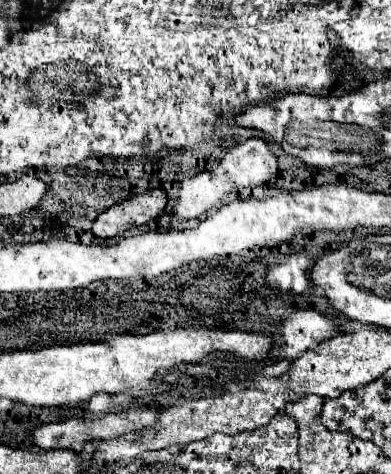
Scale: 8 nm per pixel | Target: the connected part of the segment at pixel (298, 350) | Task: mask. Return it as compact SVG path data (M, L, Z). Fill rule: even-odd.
M299 310L281 322L279 332L283 334L281 352L285 358L297 358L305 350L315 348L327 336L335 336L337 322L335 318L327 318L315 310Z

